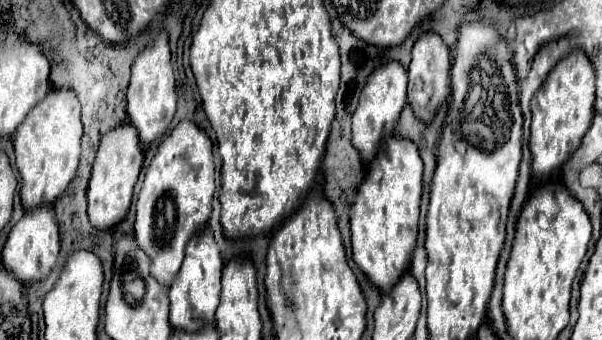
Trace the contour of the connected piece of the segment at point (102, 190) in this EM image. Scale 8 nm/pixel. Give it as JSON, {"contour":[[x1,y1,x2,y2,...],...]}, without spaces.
{"contour":[[128,123,118,125,100,139,100,147,96,153,96,161,92,167,88,193,86,193,88,219,92,227,108,229,126,217,130,201,132,201,132,189,136,185,142,161,144,161,144,155,142,155,138,131,132,125]]}

